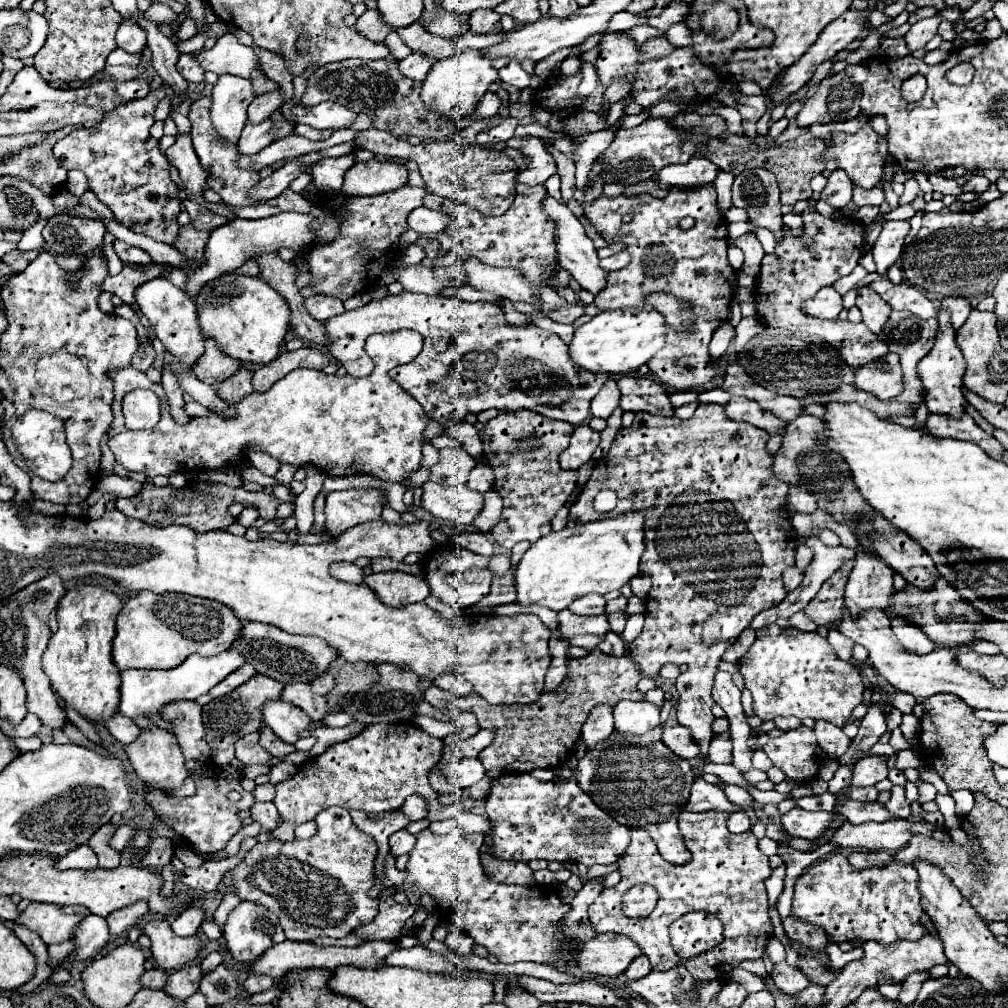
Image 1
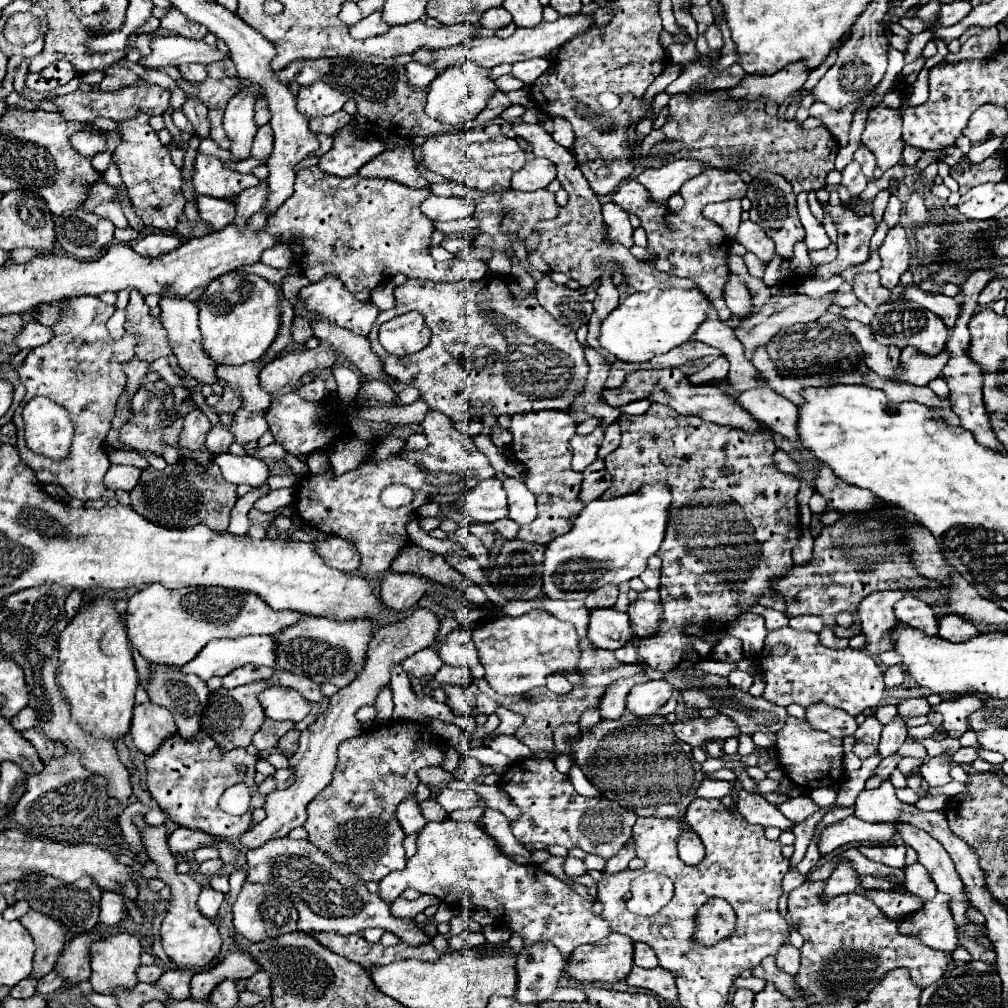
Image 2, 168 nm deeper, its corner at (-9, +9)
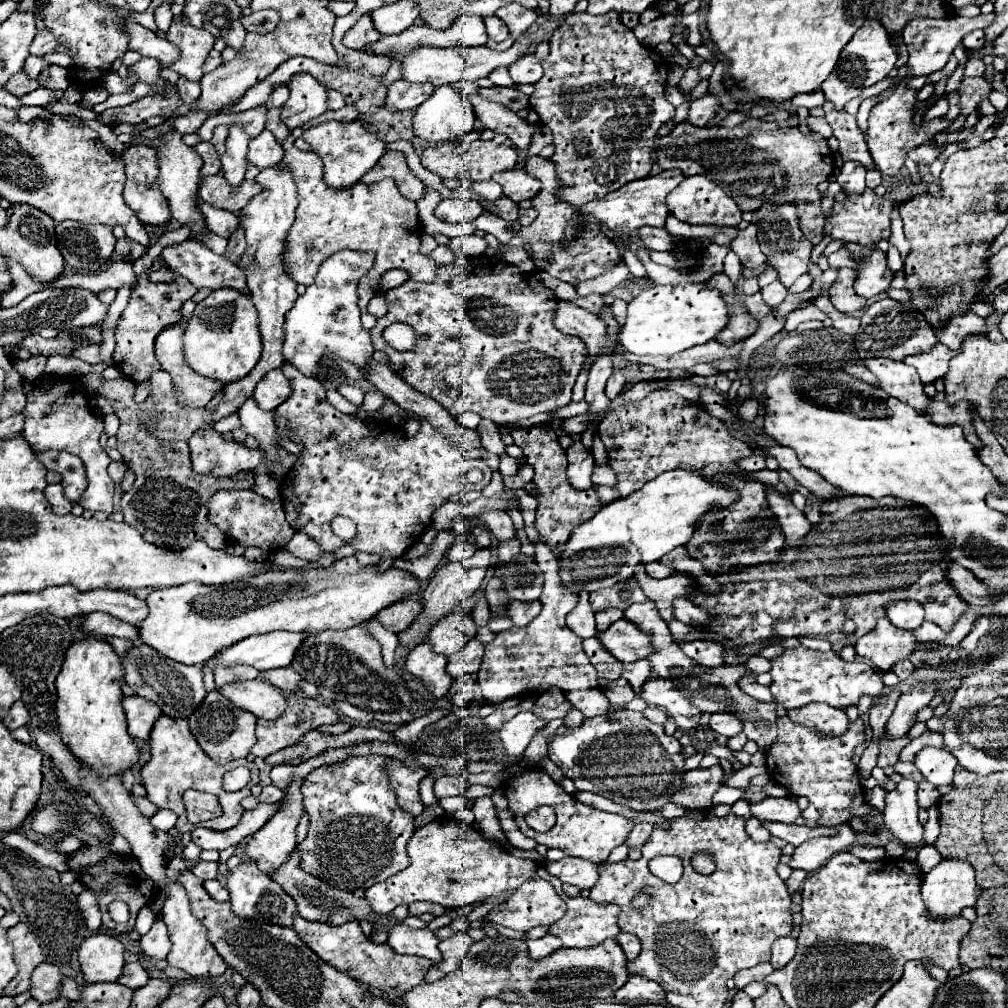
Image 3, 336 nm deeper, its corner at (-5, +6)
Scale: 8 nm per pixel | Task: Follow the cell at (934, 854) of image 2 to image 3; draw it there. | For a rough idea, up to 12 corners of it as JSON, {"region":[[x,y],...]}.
{"region":[[916,781],[886,795],[884,825],[904,845],[922,847]]}

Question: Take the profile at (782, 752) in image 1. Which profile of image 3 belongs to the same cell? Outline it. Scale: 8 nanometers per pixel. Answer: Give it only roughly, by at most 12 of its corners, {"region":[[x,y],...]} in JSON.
{"region":[[786,715],[766,753],[774,783],[804,795],[820,825],[876,815],[852,751],[856,719],[822,737]]}

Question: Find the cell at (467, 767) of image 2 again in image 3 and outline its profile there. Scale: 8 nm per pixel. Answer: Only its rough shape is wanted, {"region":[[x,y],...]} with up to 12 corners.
{"region":[[464,773],[436,779],[436,799],[464,795]]}

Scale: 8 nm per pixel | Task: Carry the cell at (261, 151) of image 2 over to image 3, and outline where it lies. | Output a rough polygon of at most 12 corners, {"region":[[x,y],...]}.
{"region":[[268,129],[250,141],[254,167],[278,165],[284,150]]}

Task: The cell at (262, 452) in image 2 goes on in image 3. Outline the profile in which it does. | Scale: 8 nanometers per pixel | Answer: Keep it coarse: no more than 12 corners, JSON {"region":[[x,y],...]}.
{"region":[[212,427],[188,439],[192,469],[214,477],[252,471],[260,449]]}

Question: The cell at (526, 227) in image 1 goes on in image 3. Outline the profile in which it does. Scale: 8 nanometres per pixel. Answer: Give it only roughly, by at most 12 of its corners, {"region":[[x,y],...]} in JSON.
{"region":[[482,181],[470,187],[486,201],[502,197],[496,181]]}

